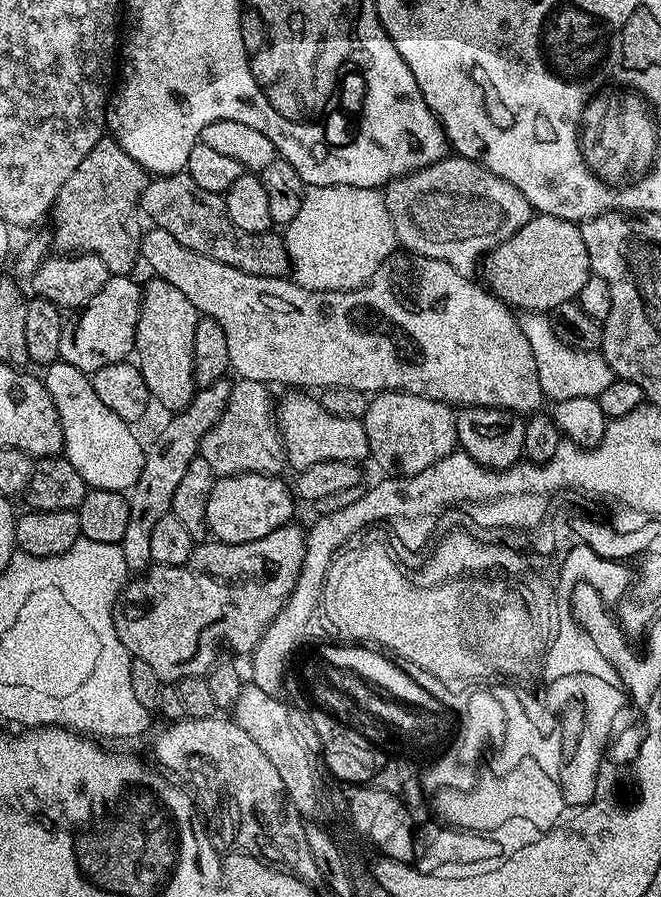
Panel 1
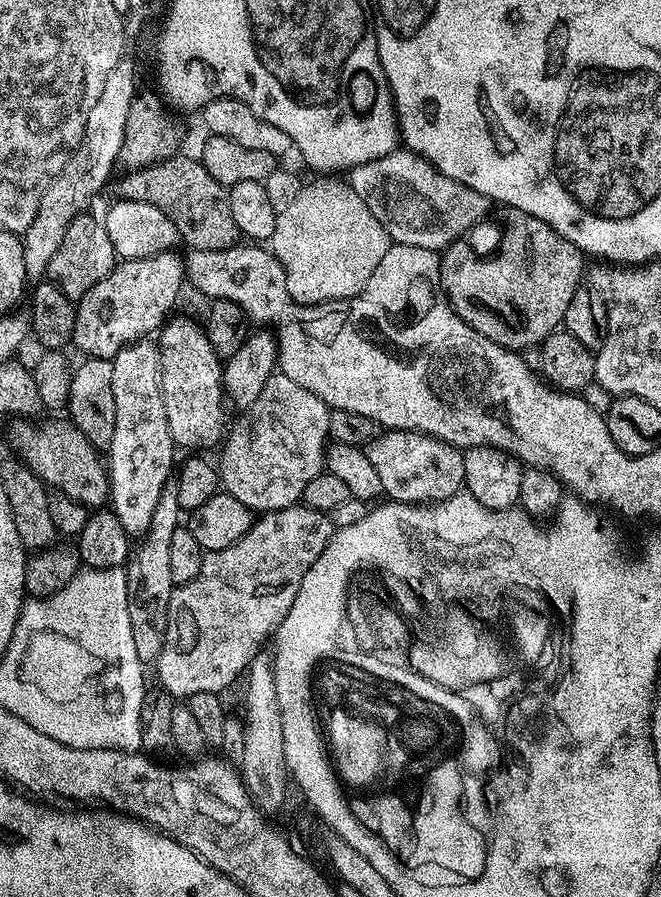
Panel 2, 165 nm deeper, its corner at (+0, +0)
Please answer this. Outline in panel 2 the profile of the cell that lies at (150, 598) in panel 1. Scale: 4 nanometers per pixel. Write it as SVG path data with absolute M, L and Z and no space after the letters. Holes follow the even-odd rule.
M301 502L291 504L289 508L283 508L277 512L263 513L253 523L252 529L238 542L226 546L226 550L222 550L221 552L205 552L202 570L198 574L198 578L194 578L185 584L175 585L172 589L172 597L170 598L170 606L168 607L166 638L164 639L164 645L160 651L159 658L154 661L156 676L160 679L157 680L159 687L164 688L174 698L189 698L199 692L223 693L223 688L230 687L239 676L241 679L247 673L248 665L252 663L252 659L265 647L264 643L267 640L269 643L275 637L282 618L286 618L286 610L290 610L290 602L294 602L294 594L298 594L298 586L302 586L302 578L306 578L306 570L310 570L310 566L314 566L314 562L318 562L322 550L326 550L326 546L330 542L333 531L332 521L325 513L314 510L313 508L307 508Z

